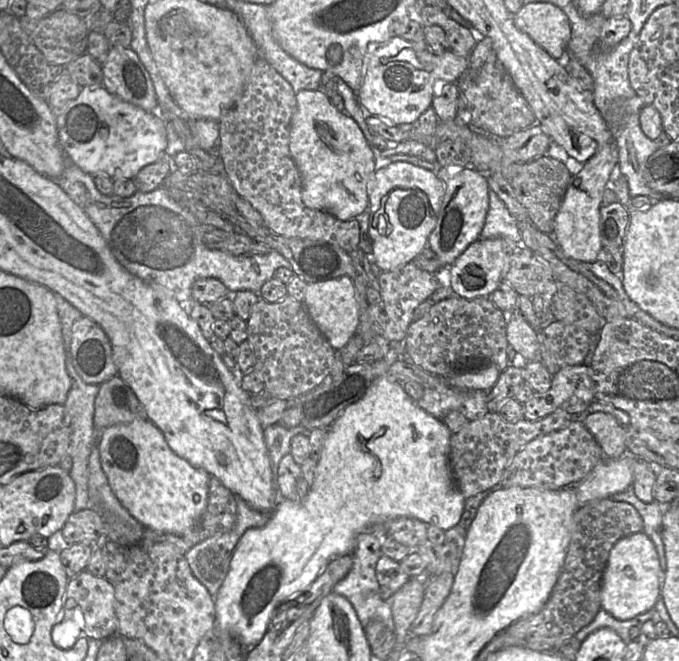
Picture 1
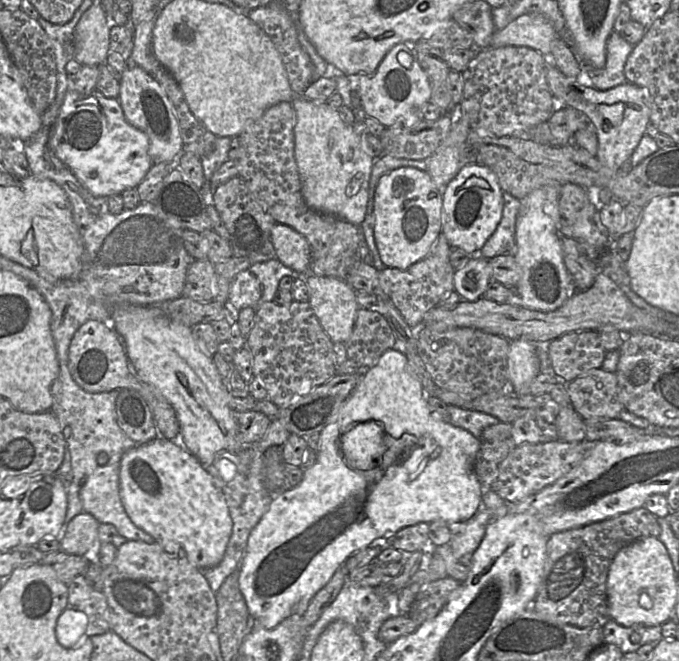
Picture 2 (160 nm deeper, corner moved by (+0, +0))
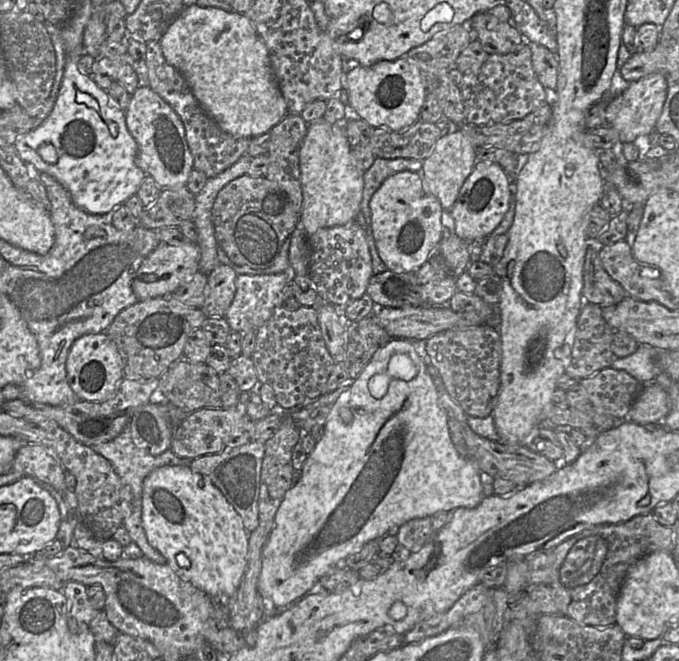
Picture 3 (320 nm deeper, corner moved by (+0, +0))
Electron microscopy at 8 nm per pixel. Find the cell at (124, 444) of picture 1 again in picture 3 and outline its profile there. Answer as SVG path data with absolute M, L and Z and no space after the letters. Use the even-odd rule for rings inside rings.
M187 464L165 465L153 470L145 477L142 485L142 526L149 544L166 559L166 564L181 579L190 582L211 598L218 598L222 602L226 602L228 597L236 593L247 567L249 532L246 530L240 515L207 476L192 471Z

